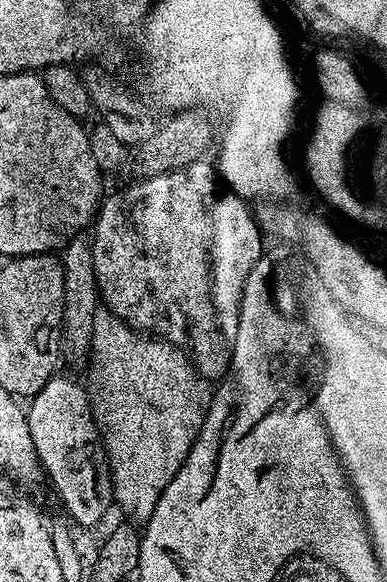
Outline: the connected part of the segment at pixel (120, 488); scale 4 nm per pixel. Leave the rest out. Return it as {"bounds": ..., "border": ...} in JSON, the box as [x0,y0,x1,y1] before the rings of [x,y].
{"bounds":[86,309,208,525],"border":[[[101,309],[96,312],[94,317],[94,333],[92,334],[92,350],[86,356],[86,364],[88,363],[88,379],[86,378],[86,390],[90,400],[90,408],[92,418],[95,420],[96,430],[98,432],[99,442],[102,444],[102,451],[108,454],[108,467],[112,470],[112,487],[110,483],[110,495],[116,498],[116,503],[120,506],[120,511],[124,515],[129,515],[131,522],[136,525],[147,523],[150,513],[154,513],[154,505],[158,505],[158,497],[162,497],[162,493],[166,489],[166,485],[170,485],[170,481],[174,481],[174,473],[178,473],[178,469],[186,461],[186,457],[192,448],[192,442],[196,440],[196,436],[200,433],[200,428],[204,426],[206,418],[206,410],[204,411],[204,398],[208,395],[208,383],[204,379],[200,379],[200,375],[196,372],[194,364],[188,360],[188,355],[184,351],[179,351],[175,342],[169,341],[163,337],[149,337],[147,334],[141,333],[135,327],[128,326],[124,320],[119,319],[113,311]]]}

